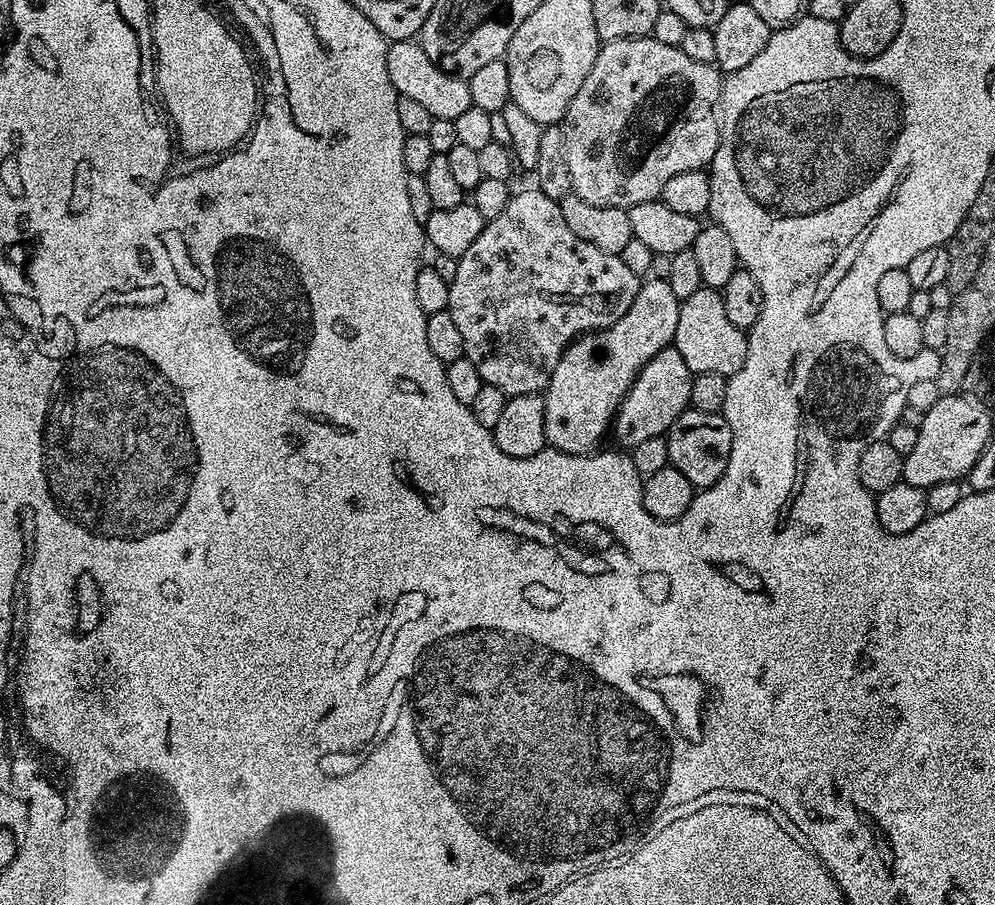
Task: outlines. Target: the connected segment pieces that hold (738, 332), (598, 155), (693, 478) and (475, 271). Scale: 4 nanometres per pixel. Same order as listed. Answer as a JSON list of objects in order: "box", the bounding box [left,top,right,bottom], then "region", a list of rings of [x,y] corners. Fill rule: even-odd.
[{"box":[674,287,748,377],"region":[[[703,287],[694,290],[690,298],[680,302],[674,346],[678,354],[682,354],[682,362],[686,362],[686,366],[693,374],[705,372],[730,377],[738,370],[742,370],[742,362],[746,362],[748,337],[745,329],[730,322],[726,309],[722,306],[719,291]]]},{"box":[562,35,722,208],"region":[[[651,35],[630,38],[629,40],[610,40],[600,45],[600,52],[594,58],[594,66],[590,66],[590,74],[586,74],[586,82],[582,82],[578,94],[574,94],[574,102],[566,110],[562,127],[566,134],[566,162],[570,166],[572,191],[575,195],[586,198],[586,202],[594,202],[594,206],[614,206],[615,208],[633,208],[638,202],[650,202],[660,199],[662,186],[674,178],[674,174],[686,174],[690,170],[704,170],[711,165],[720,141],[720,117],[718,105],[722,91],[722,73],[711,64],[694,62],[680,47],[666,46],[663,42],[653,40]]]},{"box":[666,406,732,489],"region":[[[690,406],[682,414],[678,414],[666,433],[666,439],[669,465],[678,469],[692,483],[693,489],[709,488],[714,486],[714,482],[718,482],[718,478],[722,478],[726,462],[730,462],[732,449],[730,426],[724,415]]]},{"box":[447,190,642,397],"region":[[[539,190],[531,191],[517,191],[508,200],[506,210],[502,210],[502,214],[498,214],[498,218],[485,223],[482,234],[478,234],[478,238],[471,244],[470,250],[466,250],[466,254],[459,256],[458,274],[454,274],[454,282],[448,286],[450,298],[447,311],[454,318],[454,323],[458,325],[458,331],[462,334],[465,358],[474,362],[474,366],[485,384],[498,386],[498,390],[502,390],[507,397],[521,396],[531,392],[543,393],[554,374],[554,366],[558,366],[558,358],[562,358],[562,354],[569,344],[577,336],[590,332],[601,332],[602,329],[609,328],[614,322],[618,322],[618,318],[622,318],[622,314],[626,314],[626,310],[630,310],[630,302],[634,302],[642,283],[641,277],[636,276],[634,270],[626,267],[626,262],[622,262],[620,255],[606,254],[606,250],[598,250],[598,246],[590,246],[590,242],[582,242],[582,238],[574,235],[570,226],[566,226],[557,201],[546,198],[546,194],[542,194]]]}]

